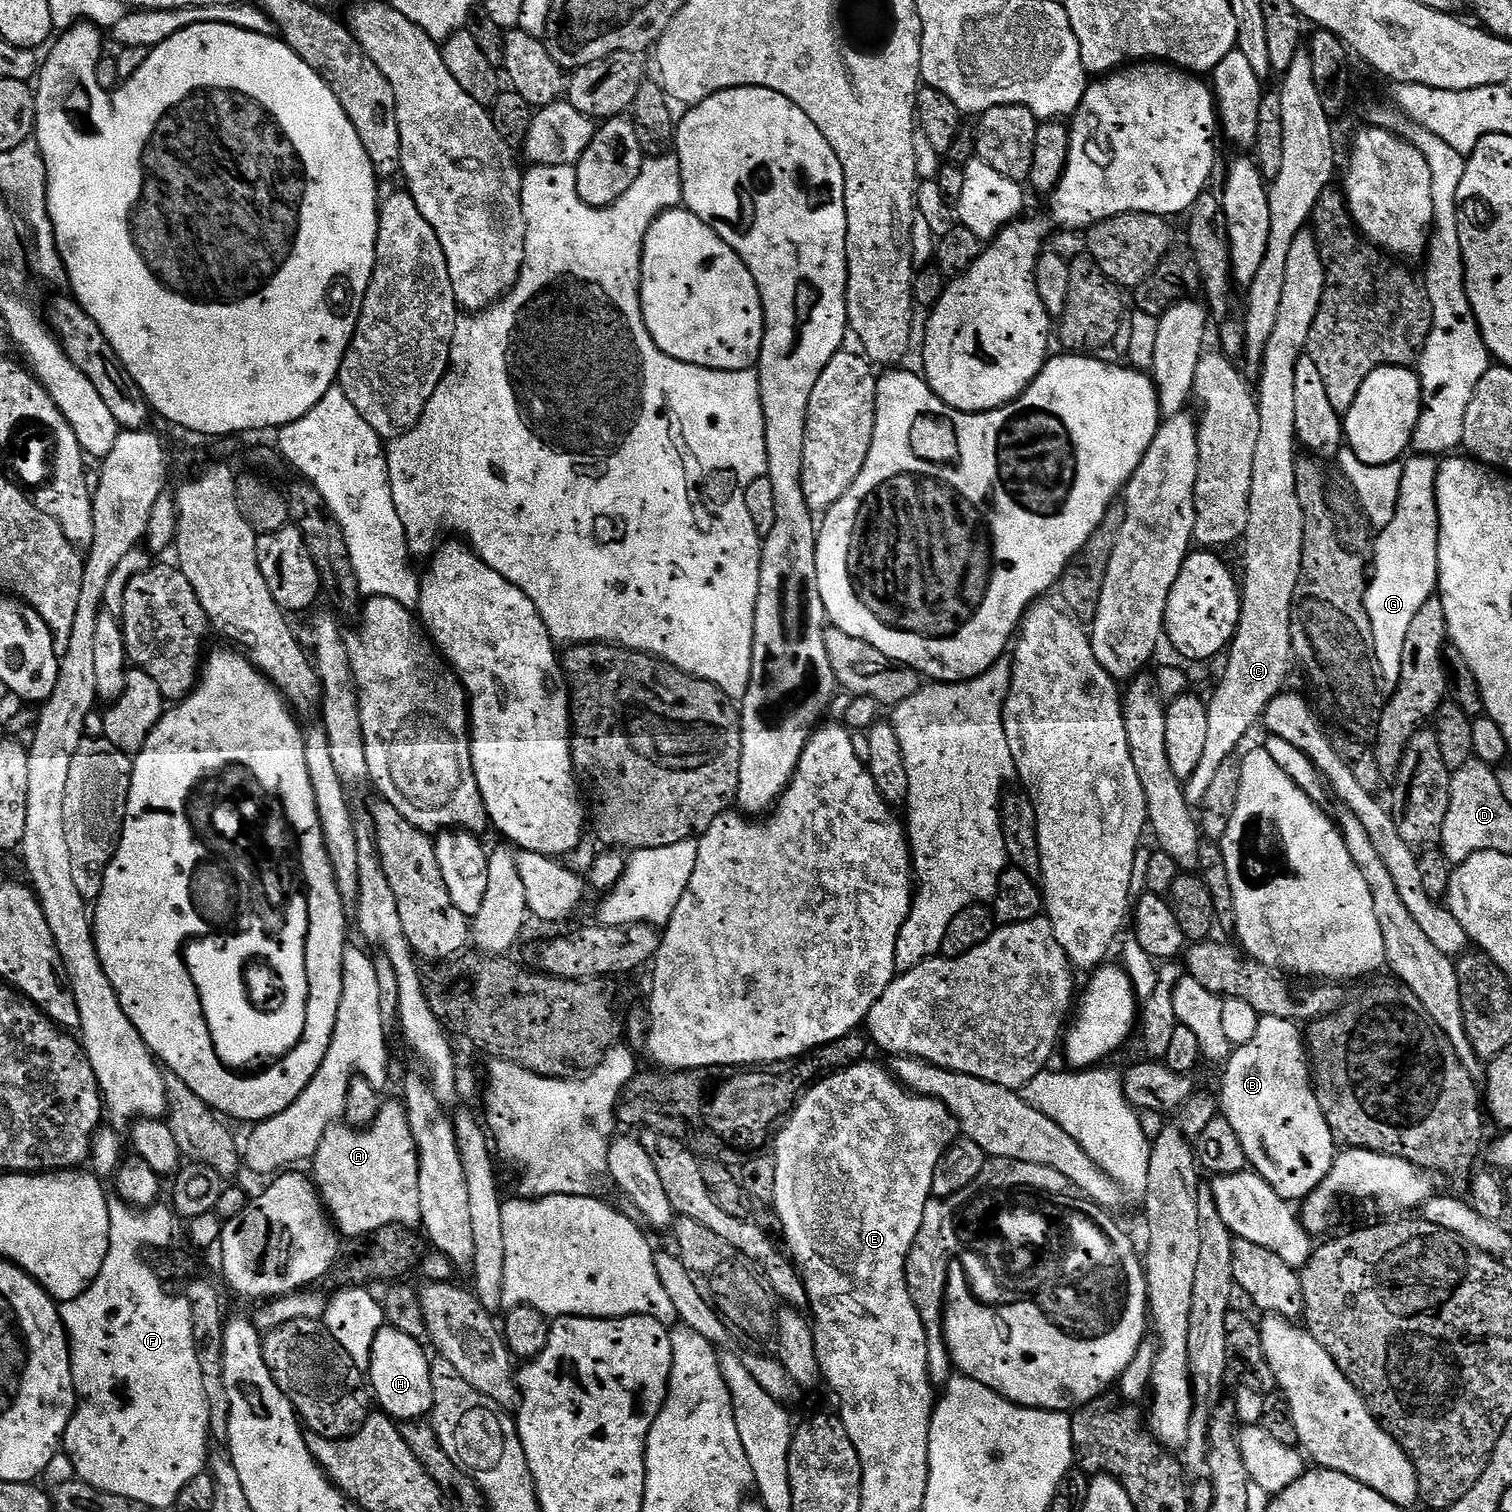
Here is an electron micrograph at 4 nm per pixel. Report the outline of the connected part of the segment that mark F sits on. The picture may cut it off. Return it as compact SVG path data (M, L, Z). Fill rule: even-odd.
M124 1198L109 1199L110 1210L110 1250L106 1254L106 1262L98 1274L98 1278L78 1298L65 1300L59 1305L60 1317L64 1323L64 1329L68 1335L70 1346L70 1362L72 1363L72 1377L74 1378L74 1390L76 1391L76 1410L72 1414L72 1421L66 1426L66 1434L62 1441L63 1451L68 1453L70 1462L74 1462L74 1470L79 1479L85 1480L90 1486L94 1486L103 1492L110 1494L122 1494L122 1498L134 1498L134 1502L142 1502L150 1510L156 1508L168 1508L177 1503L182 1494L182 1486L190 1482L200 1472L205 1471L210 1455L208 1440L212 1423L210 1422L210 1402L206 1402L206 1389L202 1386L202 1370L198 1366L198 1350L194 1348L194 1322L190 1302L186 1298L180 1300L170 1293L164 1292L165 1285L156 1276L156 1269L151 1263L144 1261L140 1251L143 1248L156 1248L164 1250L169 1247L172 1235L176 1232L178 1217L166 1203L156 1204L145 1212L139 1212L128 1205Z

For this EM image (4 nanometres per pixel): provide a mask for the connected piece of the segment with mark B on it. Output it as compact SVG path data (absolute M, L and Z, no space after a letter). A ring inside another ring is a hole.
M1260 1016L1252 1037L1237 1047L1223 1065L1224 1077L1220 1080L1218 1108L1225 1120L1230 1122L1238 1142L1246 1154L1251 1171L1258 1173L1289 1202L1303 1202L1308 1195L1320 1187L1326 1174L1330 1174L1332 1163L1338 1155L1338 1145L1330 1126L1318 1106L1316 1090L1312 1086L1310 1061L1306 1051L1306 1040L1291 1020Z

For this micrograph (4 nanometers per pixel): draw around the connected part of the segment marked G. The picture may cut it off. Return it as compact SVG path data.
M1411 456L1402 464L1404 473L1394 518L1390 518L1390 526L1379 529L1374 540L1374 567L1365 596L1367 614L1374 630L1377 667L1383 683L1392 688L1401 677L1403 643L1406 642L1407 631L1424 601L1428 601L1437 591L1440 578L1440 519L1436 505L1436 479L1440 466L1428 456Z

